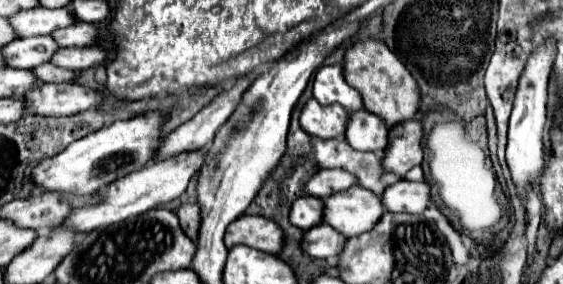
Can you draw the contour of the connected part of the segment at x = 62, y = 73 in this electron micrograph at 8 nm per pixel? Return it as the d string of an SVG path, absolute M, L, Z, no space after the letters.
M38 65L36 69L30 69L34 73L34 77L42 83L66 83L72 81L76 77L76 71L68 71L68 69L58 69L54 65Z

